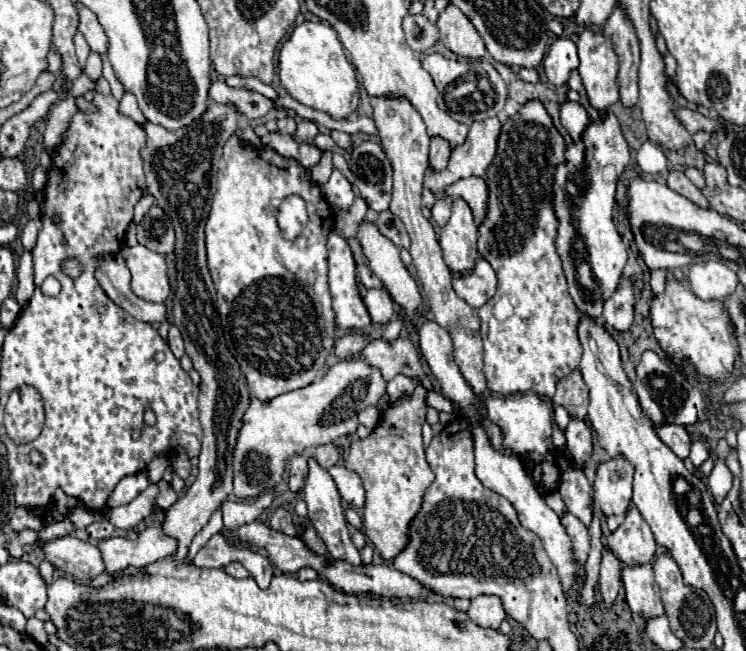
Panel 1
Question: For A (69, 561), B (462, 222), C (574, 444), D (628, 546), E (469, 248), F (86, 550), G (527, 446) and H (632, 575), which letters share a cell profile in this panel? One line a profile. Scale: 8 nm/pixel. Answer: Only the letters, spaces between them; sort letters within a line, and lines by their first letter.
A F
B E
C
D
G
H

